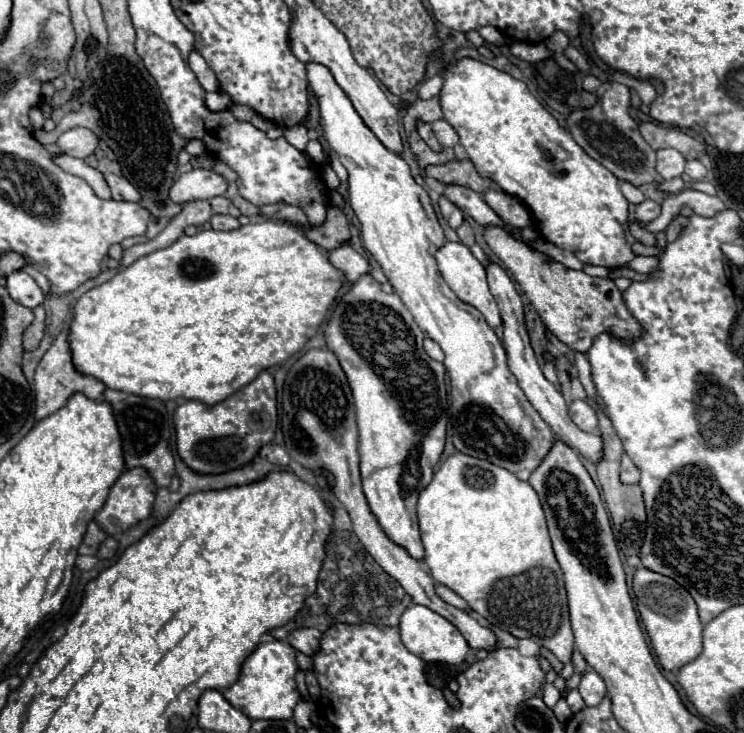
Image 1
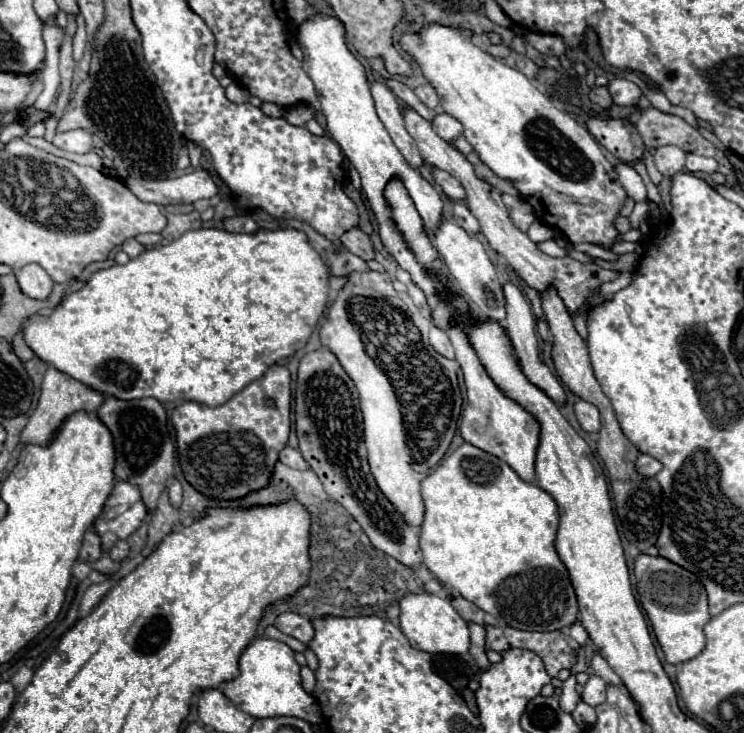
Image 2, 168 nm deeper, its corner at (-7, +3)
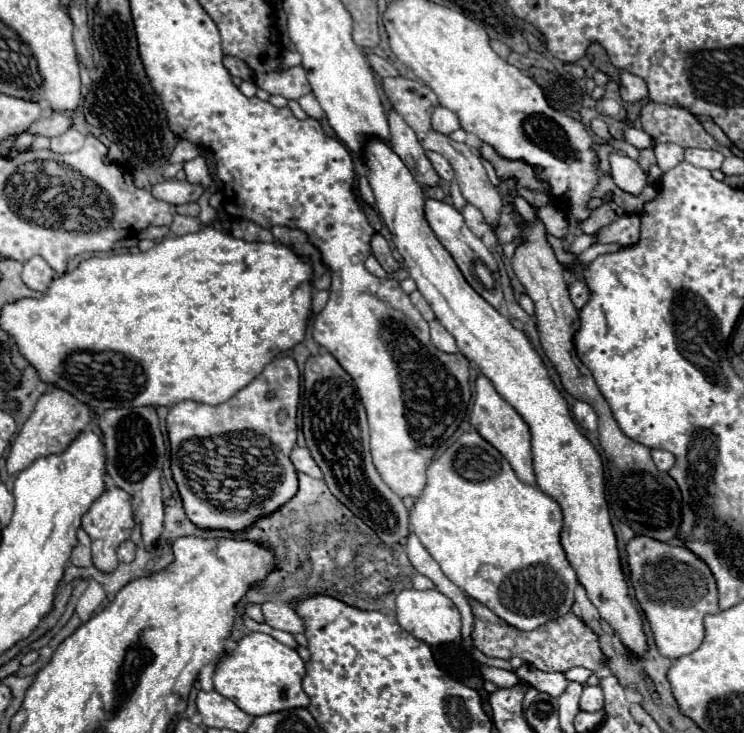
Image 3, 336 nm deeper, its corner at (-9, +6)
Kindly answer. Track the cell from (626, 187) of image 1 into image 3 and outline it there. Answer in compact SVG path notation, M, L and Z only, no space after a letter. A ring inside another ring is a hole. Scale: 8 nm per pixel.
M612 153L610 155L610 167L612 167L612 179L614 179L614 183L622 191L638 195L644 189L644 185L646 185L646 173L628 155L624 155L624 153Z

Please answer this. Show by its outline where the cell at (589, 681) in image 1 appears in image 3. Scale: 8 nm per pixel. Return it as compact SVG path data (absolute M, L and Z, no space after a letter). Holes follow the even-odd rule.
M586 685L584 691L582 691L582 697L580 697L580 709L582 711L600 711L604 707L604 695L602 695L602 689L600 687L590 687Z

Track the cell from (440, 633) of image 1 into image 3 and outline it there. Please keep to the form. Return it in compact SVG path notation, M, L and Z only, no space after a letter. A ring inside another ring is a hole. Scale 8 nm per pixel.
M438 589L400 591L396 597L396 619L404 631L408 631L410 635L414 635L416 639L428 645L440 645L440 643L450 643L460 639L460 613L456 605Z

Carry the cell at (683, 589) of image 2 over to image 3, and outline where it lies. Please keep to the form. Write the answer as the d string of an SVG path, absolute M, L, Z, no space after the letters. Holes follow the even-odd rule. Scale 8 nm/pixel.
M646 535L628 541L626 553L636 599L650 623L660 655L678 659L696 651L704 639L704 615L720 611L716 579L708 565L686 547L672 547Z

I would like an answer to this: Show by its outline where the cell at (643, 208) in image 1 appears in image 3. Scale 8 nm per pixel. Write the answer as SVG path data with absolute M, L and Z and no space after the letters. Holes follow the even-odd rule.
M622 215L610 225L598 229L594 233L598 243L618 243L618 245L634 245L640 237L640 219L638 215Z

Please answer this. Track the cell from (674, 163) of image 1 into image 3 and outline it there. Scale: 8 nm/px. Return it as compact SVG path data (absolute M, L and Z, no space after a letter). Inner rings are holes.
M656 143L654 151L656 151L658 167L662 171L676 167L684 159L684 149L680 145L674 145L674 143Z

